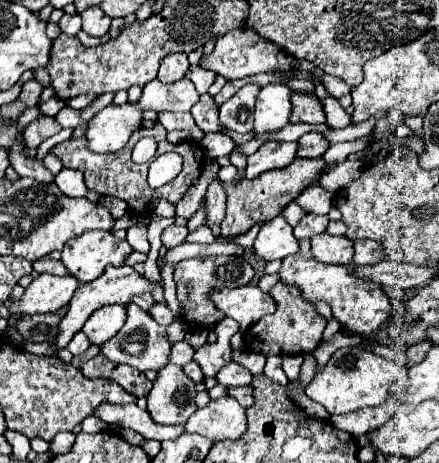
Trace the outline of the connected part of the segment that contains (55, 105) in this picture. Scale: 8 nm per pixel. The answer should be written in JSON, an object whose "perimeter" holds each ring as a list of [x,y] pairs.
{"perimeter":[[[52,97],[48,103],[42,103],[42,105],[40,105],[40,109],[44,111],[44,115],[54,117],[54,115],[56,115],[56,113],[58,113],[58,111],[64,107],[64,105],[66,105],[64,101],[60,101],[58,97]]]}

